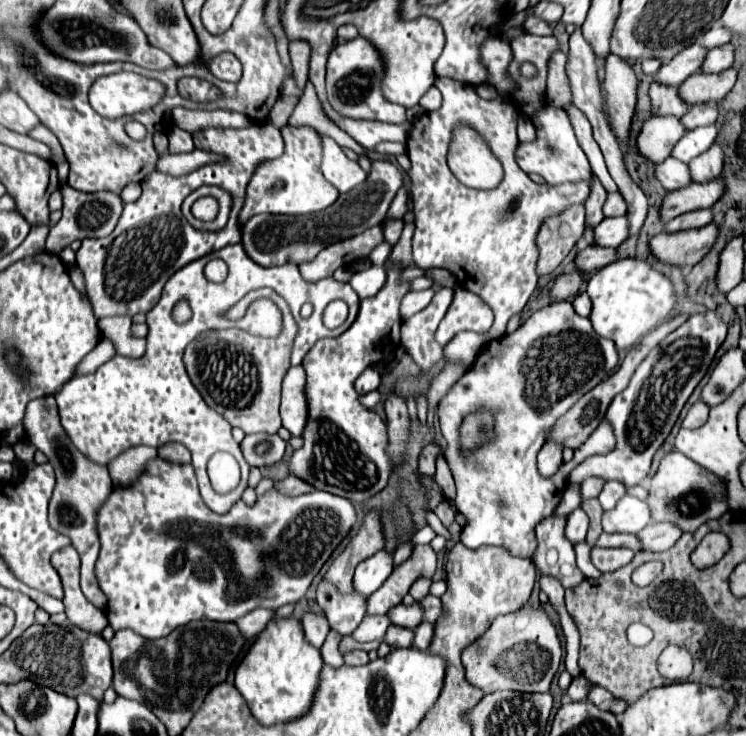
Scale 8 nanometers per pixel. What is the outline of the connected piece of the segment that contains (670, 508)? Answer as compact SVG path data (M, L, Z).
M671 451L661 459L661 465L651 479L647 503L651 505L653 517L655 511L661 511L659 519L671 521L679 525L683 531L691 531L691 533L697 531L705 521L717 519L725 511L729 511L725 481L719 475L703 469L701 465L697 465L679 451Z

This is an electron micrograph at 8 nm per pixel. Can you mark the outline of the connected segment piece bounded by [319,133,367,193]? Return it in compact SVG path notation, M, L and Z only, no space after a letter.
M319 133L321 143L323 143L323 161L321 161L321 171L325 179L339 191L347 193L353 187L361 185L367 179L367 173L361 169L357 161L351 161L343 149L327 135Z

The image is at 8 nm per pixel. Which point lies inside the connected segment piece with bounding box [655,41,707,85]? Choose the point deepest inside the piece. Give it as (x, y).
(689, 61)

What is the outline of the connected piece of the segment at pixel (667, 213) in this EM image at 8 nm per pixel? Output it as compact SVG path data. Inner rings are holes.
M717 177L705 183L691 183L683 189L667 193L661 207L661 217L665 221L689 213L691 209L707 209L713 207L725 193L725 179Z

